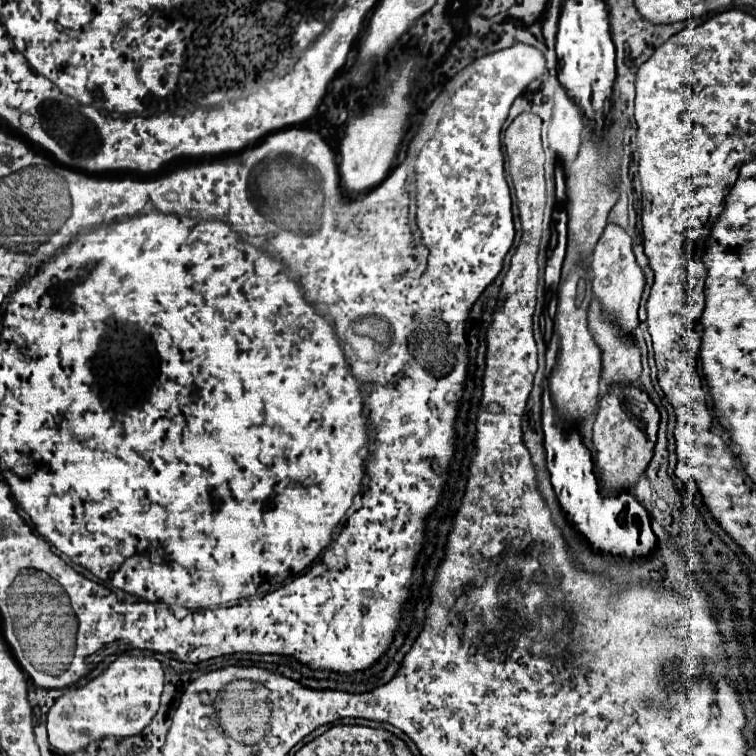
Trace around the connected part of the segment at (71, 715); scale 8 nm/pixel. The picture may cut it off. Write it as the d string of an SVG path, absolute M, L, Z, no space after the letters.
M119 655L105 671L83 687L71 687L65 695L55 699L47 713L49 743L63 751L75 753L89 747L103 737L129 737L141 733L159 709L163 691L163 667L155 657Z

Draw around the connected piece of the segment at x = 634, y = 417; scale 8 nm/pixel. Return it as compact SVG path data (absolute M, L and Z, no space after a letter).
M611 387L611 391L599 399L597 421L593 425L595 469L607 491L625 491L637 483L637 477L653 457L657 425L659 411L641 387Z

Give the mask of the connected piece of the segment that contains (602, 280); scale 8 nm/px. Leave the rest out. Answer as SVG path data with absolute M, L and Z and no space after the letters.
M607 223L603 235L599 237L593 255L591 255L591 275L593 275L593 293L601 301L605 313L615 321L623 331L633 333L639 325L637 309L645 287L645 275L633 255L633 239L617 223Z

